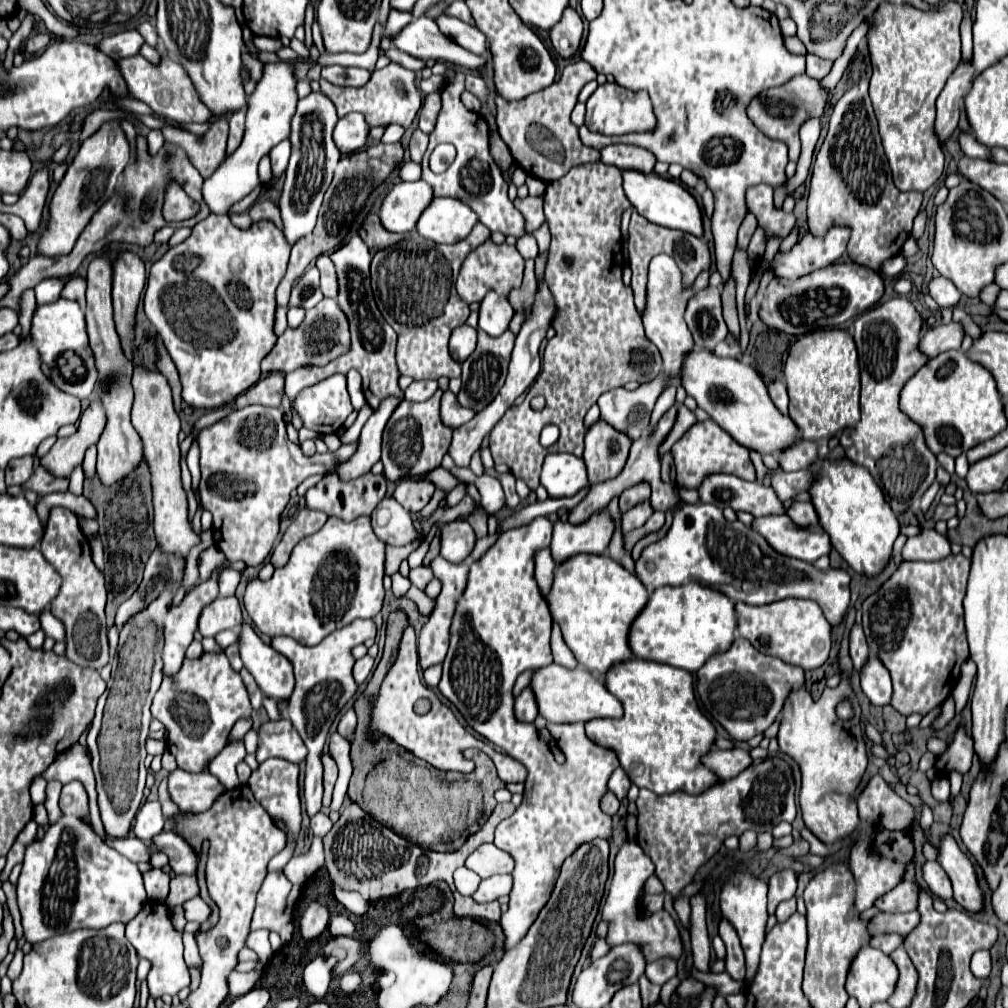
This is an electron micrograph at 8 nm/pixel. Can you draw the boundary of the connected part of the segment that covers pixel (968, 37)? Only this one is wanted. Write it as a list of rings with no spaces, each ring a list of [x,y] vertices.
[[[965,5],[963,9],[965,9],[965,19],[961,23],[961,58],[963,61],[970,61],[973,56],[972,21]]]

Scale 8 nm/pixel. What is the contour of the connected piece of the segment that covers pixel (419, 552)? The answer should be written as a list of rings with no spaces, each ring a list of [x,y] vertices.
[[[434,525],[431,531],[429,531],[429,533],[425,536],[425,541],[423,541],[415,552],[412,552],[409,555],[407,561],[411,569],[422,565],[423,559],[429,550],[430,543],[433,540],[433,537],[436,535],[438,529],[439,525]]]

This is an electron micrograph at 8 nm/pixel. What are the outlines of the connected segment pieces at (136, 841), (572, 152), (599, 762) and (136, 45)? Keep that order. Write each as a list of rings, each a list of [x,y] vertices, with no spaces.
[[[133,833],[127,839],[107,839],[107,843],[113,845],[121,855],[131,859],[133,863],[143,863],[143,861],[149,863],[151,861],[149,847],[139,837],[135,837]]]
[[[577,61],[565,67],[559,81],[545,87],[543,91],[531,93],[529,97],[507,101],[501,95],[495,97],[497,127],[501,139],[509,145],[515,163],[529,175],[551,183],[569,173],[571,167],[599,161],[599,151],[581,143],[577,127],[573,127],[569,115],[577,103],[577,95],[585,83],[597,79],[597,71],[587,61]]]
[[[537,517],[523,527],[509,529],[495,541],[495,545],[489,547],[489,551],[479,561],[471,565],[467,591],[457,605],[457,617],[451,625],[451,645],[443,661],[443,677],[441,677],[442,664],[433,665],[423,672],[427,686],[433,688],[439,683],[439,691],[461,711],[461,715],[479,735],[483,735],[493,745],[501,747],[507,755],[511,755],[513,759],[517,759],[519,763],[527,767],[523,803],[495,831],[495,845],[507,851],[515,859],[513,891],[509,895],[509,911],[501,915],[501,927],[505,931],[505,949],[513,947],[517,941],[525,937],[527,929],[533,925],[539,911],[549,901],[563,859],[567,859],[581,843],[595,839],[595,837],[609,839],[613,831],[611,817],[605,815],[599,805],[601,805],[603,795],[609,791],[607,781],[611,773],[619,767],[619,759],[615,751],[601,747],[587,739],[587,767],[585,767],[585,747],[581,749],[581,765],[559,765],[553,759],[549,745],[539,737],[535,723],[519,721],[513,709],[515,679],[527,669],[537,669],[537,667],[545,667],[551,663],[549,637],[551,637],[553,621],[551,621],[549,605],[545,597],[541,595],[537,581],[535,581],[535,553],[549,547],[551,527],[553,527],[551,521],[547,521],[545,517]]]
[[[131,29],[131,31],[123,31],[123,33],[117,33],[113,37],[105,37],[99,45],[101,45],[101,51],[105,51],[107,55],[113,55],[113,59],[121,59],[121,57],[133,57],[133,55],[139,55],[141,47],[143,47],[145,39],[141,37],[141,33],[137,29]]]

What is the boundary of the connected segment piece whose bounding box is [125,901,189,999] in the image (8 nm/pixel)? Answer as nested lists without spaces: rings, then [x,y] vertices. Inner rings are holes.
[[[147,901],[143,905],[143,909],[137,913],[137,919],[131,919],[127,923],[127,931],[125,931],[127,939],[133,943],[133,947],[137,949],[139,957],[145,957],[153,963],[147,983],[149,983],[149,993],[153,999],[163,997],[165,993],[169,995],[177,995],[181,989],[189,987],[189,969],[183,961],[183,931],[177,931],[171,923],[171,915],[169,915],[169,907],[165,903],[157,903],[157,901]]]

